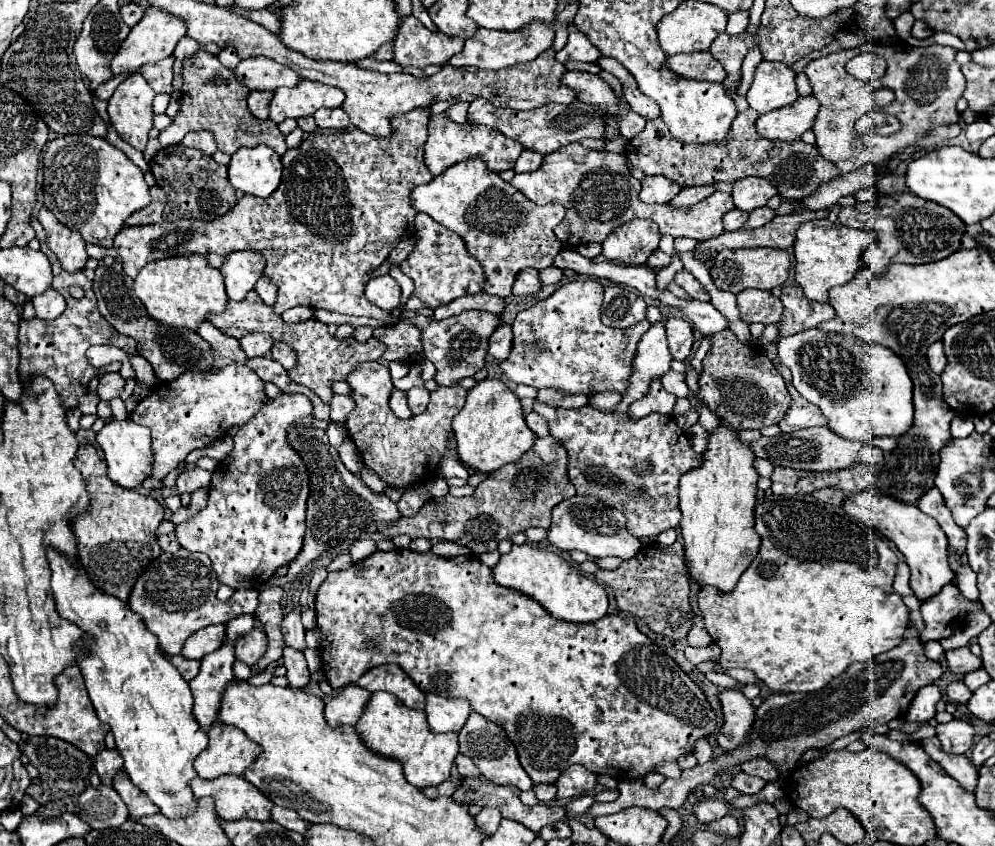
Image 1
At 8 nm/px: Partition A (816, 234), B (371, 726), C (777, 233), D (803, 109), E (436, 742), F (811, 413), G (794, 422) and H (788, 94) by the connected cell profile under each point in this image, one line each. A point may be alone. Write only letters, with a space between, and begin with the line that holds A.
A
B E
C
D
F G
H

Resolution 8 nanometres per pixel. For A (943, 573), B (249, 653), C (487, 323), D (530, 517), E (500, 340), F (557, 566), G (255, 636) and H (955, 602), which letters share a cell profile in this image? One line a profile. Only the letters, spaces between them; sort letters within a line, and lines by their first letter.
A
B G
C
D
E
F
H

